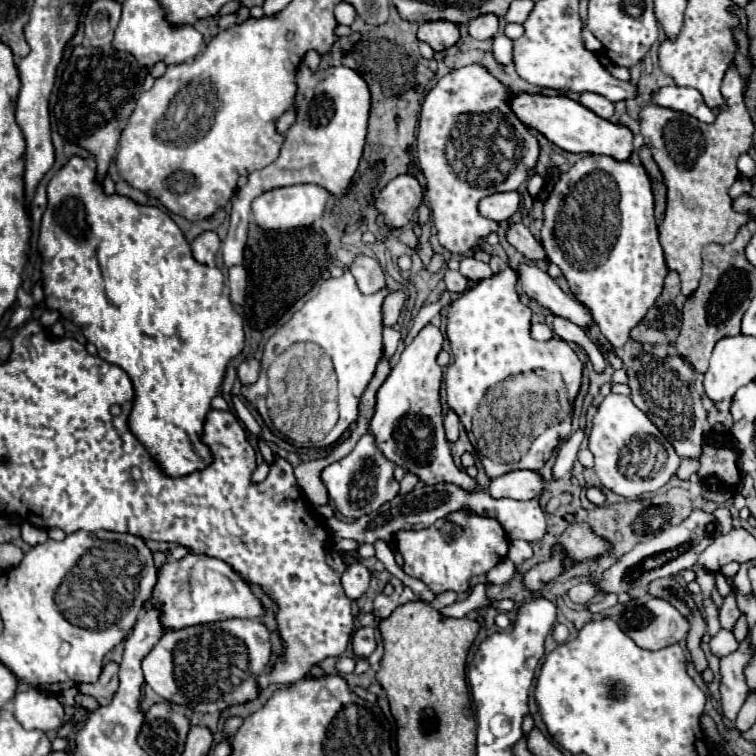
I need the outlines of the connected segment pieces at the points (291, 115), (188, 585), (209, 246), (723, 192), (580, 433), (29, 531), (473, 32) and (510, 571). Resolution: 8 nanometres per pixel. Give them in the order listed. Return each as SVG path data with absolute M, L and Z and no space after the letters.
M290 108L286 114L282 114L282 116L278 118L278 122L276 122L276 132L278 132L278 134L284 134L284 132L294 124L294 120L296 120L296 110Z
M186 554L182 560L166 562L158 572L158 582L144 608L160 608L160 624L164 632L186 626L208 624L228 618L258 618L264 614L250 586L222 560L210 556Z
M204 232L194 238L192 242L192 254L198 262L214 266L214 256L220 250L220 238L214 232Z
M732 62L728 66L728 72L722 80L722 96L724 96L724 106L720 108L716 120L712 124L700 124L692 116L676 114L674 110L664 110L660 106L646 106L640 112L640 132L644 136L646 146L650 146L652 156L662 170L664 184L666 184L666 214L664 222L658 226L660 232L660 244L664 250L664 260L670 270L676 270L682 280L682 292L690 296L702 274L702 248L710 242L716 244L728 244L732 238L736 238L738 230L748 222L748 214L740 214L732 208L732 198L728 194L730 186L740 178L740 172L736 168L736 162L740 154L748 152L752 144L752 134L754 134L754 124L750 120L750 114L744 104L744 80L738 72L738 66Z
M576 430L570 438L566 438L564 444L560 444L558 456L556 456L556 464L554 464L554 468L552 468L552 478L554 478L554 480L566 476L566 474L572 470L572 464L574 464L574 460L576 460L578 450L580 450L582 438L584 438L584 430Z
M22 524L22 538L24 542L36 546L36 544L42 544L48 540L48 532L44 528L36 528L36 526L28 526L28 524Z
M486 14L484 18L476 18L476 22L468 24L468 34L476 40L494 38L496 32L498 32L498 18L494 14Z
M504 558L498 566L494 566L488 572L488 582L492 582L492 584L506 584L506 582L512 580L514 572L516 572L516 566L508 558Z

